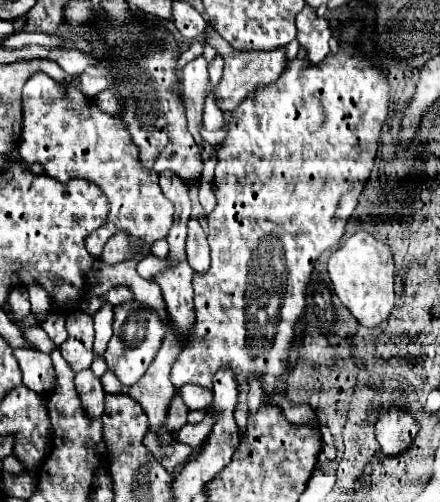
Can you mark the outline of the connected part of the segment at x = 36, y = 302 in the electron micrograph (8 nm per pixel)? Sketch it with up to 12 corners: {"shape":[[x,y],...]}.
{"shape":[[27,287],[31,311],[47,313],[49,297],[41,287]]}

